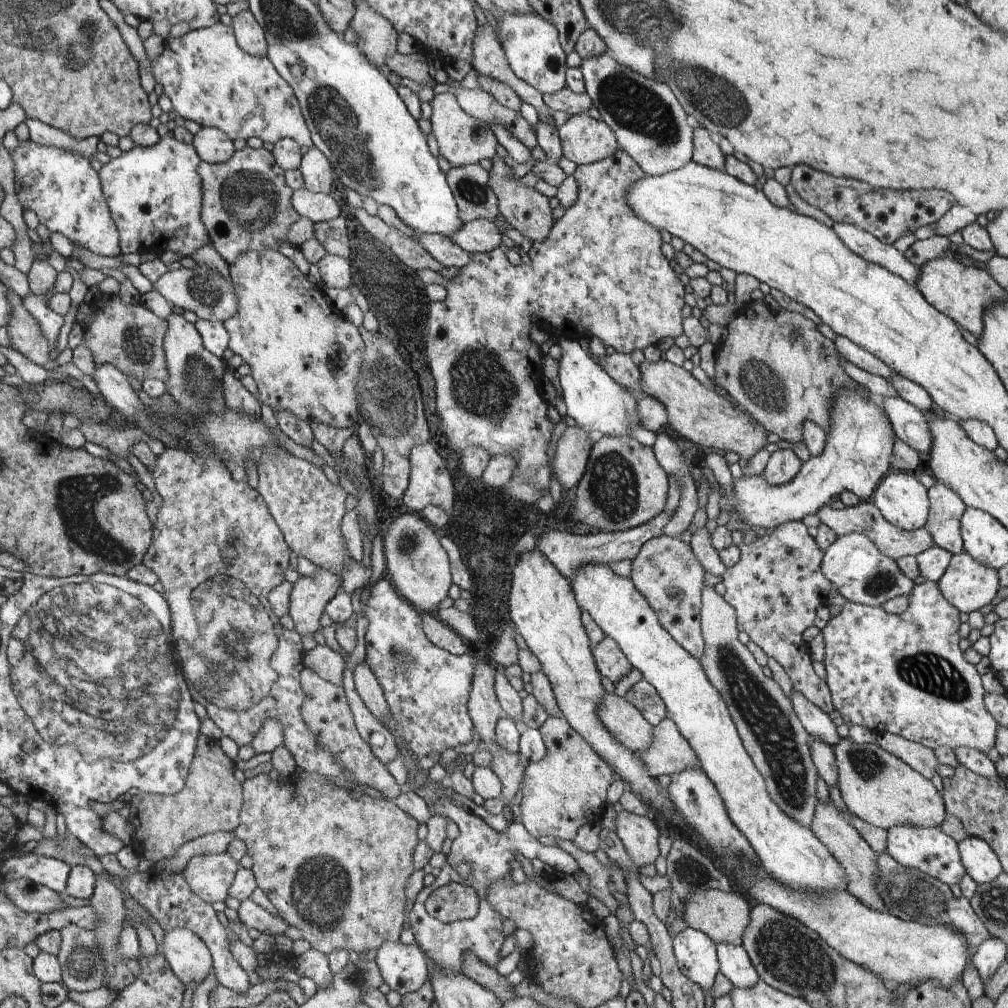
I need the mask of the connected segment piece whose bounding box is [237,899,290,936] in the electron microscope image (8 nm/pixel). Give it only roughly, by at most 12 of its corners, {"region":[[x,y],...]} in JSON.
{"region":[[251,899],[241,901],[237,913],[248,929],[284,935],[290,924],[271,915]]}

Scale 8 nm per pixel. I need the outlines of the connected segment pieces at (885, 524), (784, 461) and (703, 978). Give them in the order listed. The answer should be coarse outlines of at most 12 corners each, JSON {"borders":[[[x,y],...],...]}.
{"borders":[[[872,500],[816,514],[838,537],[865,534],[895,561],[933,545],[925,526],[905,531]],[[792,449],[771,454],[761,475],[780,487],[798,474],[802,463]],[[686,927],[673,938],[680,972],[708,993],[716,943]]]}

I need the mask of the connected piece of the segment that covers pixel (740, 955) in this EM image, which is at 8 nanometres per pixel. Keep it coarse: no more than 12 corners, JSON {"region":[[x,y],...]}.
{"region":[[718,945],[721,971],[730,987],[761,980],[742,946]]}

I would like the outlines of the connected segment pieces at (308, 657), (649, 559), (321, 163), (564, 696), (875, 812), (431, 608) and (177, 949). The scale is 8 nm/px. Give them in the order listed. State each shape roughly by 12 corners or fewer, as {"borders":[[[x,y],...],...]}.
{"borders":[[[327,645],[303,651],[320,678],[342,685],[343,656]],[[660,535],[631,578],[690,654],[700,632],[704,569],[690,545]],[[307,149],[298,168],[304,188],[328,194],[335,178],[328,157]],[[517,556],[509,615],[560,712],[628,790],[685,819],[597,715],[603,697],[572,582]],[[877,743],[833,747],[847,810],[888,830],[939,827],[930,779]],[[410,512],[383,536],[386,575],[422,614],[452,584],[449,553]],[[191,930],[168,931],[162,948],[187,987],[212,970],[212,951]]]}

